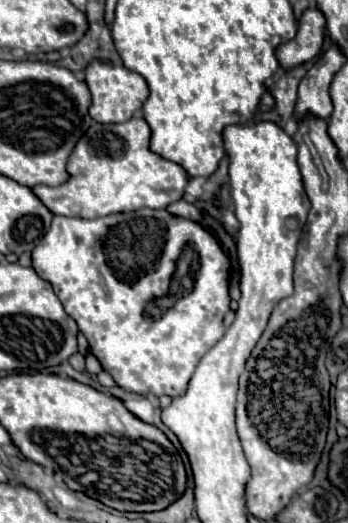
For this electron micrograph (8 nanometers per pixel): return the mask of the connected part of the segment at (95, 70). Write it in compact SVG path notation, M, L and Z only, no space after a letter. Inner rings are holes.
M93 61L85 69L85 83L89 85L89 91L93 97L89 115L99 123L123 123L127 119L131 119L137 111L141 111L145 99L149 97L149 87L139 73L129 71L125 67L109 65L103 61Z

